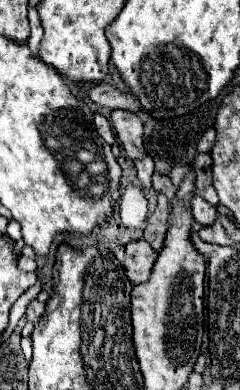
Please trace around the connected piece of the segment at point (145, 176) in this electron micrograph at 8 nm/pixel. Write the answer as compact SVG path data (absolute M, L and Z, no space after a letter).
M146 156L146 158L142 158L142 160L134 160L134 166L136 166L136 170L138 170L138 180L140 180L140 184L142 184L144 188L152 188L150 178L152 178L152 172L154 172L154 162Z

